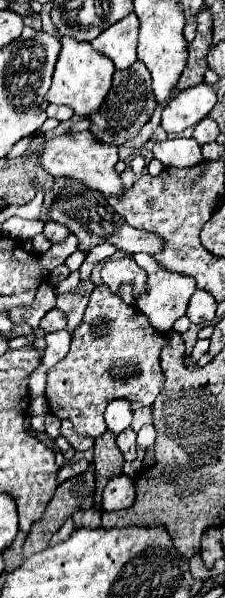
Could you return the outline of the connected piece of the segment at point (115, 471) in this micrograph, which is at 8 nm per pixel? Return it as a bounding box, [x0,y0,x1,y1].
[93,430,123,510]

